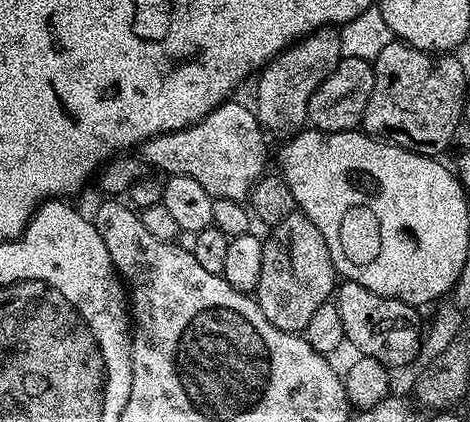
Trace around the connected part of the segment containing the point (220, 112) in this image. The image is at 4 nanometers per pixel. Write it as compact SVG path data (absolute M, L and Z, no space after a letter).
M235 100L224 101L209 115L200 119L196 125L175 129L171 133L158 133L157 136L151 137L138 146L138 156L142 157L152 170L164 169L164 174L167 175L184 173L197 179L197 183L201 183L201 187L205 187L205 191L209 191L209 195L213 199L220 197L246 202L250 198L251 189L255 186L256 181L264 176L266 169L263 168L267 165L267 145L263 142L265 130L259 124L259 118L255 116L254 108L247 106L246 109L241 102Z

